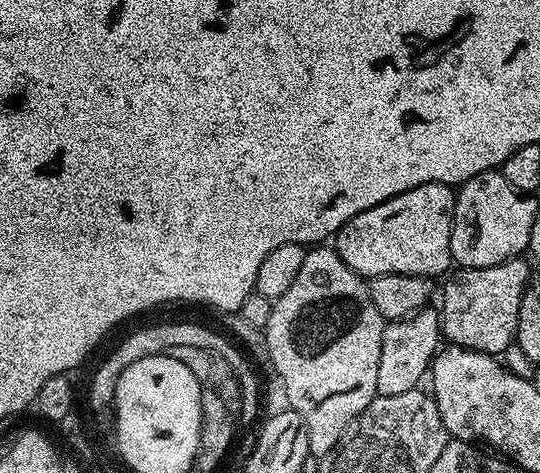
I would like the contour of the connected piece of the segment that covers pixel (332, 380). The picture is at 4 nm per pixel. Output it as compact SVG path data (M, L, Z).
M329 245L310 246L306 250L303 257L303 265L295 277L295 282L291 284L291 289L287 289L287 293L283 293L283 297L273 300L271 317L267 320L267 325L263 332L265 347L269 350L269 359L273 362L273 367L277 370L278 377L281 378L281 387L285 390L286 397L289 398L288 406L296 411L299 417L303 417L303 421L307 424L307 445L309 446L310 456L323 457L327 453L331 453L331 449L335 449L339 437L343 437L347 425L351 425L351 421L355 421L355 417L359 417L359 413L363 413L363 409L367 409L367 405L371 405L371 401L377 398L379 349L383 349L383 333L385 332L386 322L387 320L379 313L379 309L375 309L375 301L371 301L368 282L362 276L356 275L341 260L337 250Z

